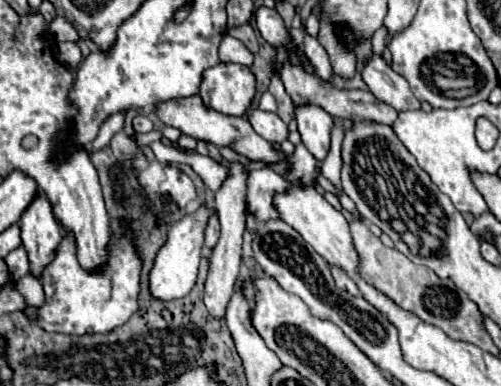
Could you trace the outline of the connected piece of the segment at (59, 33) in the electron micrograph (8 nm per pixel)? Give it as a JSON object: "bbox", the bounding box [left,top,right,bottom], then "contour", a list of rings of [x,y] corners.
{"bbox":[49,16,79,42],"contour":[[[55,16],[55,18],[51,20],[49,32],[55,36],[55,40],[71,40],[71,42],[77,42],[77,40],[79,40],[77,30],[75,30],[63,16]]]}

